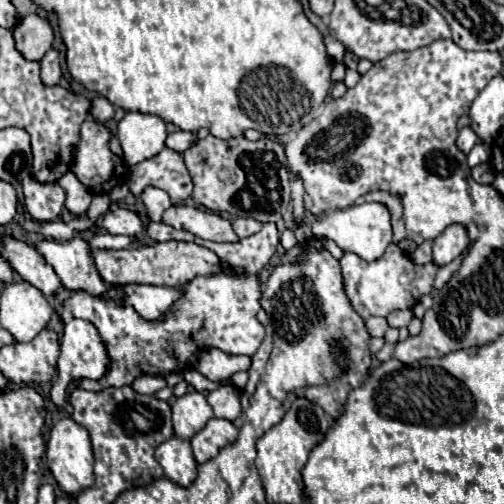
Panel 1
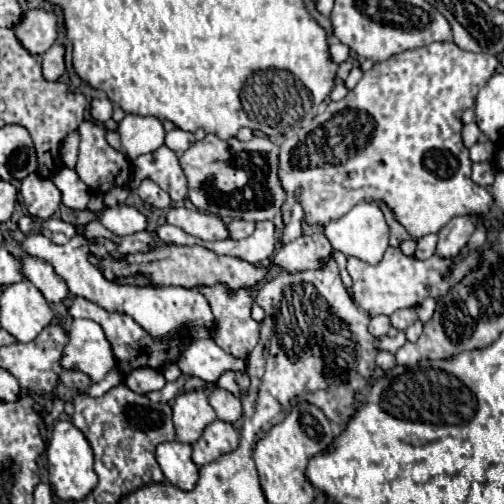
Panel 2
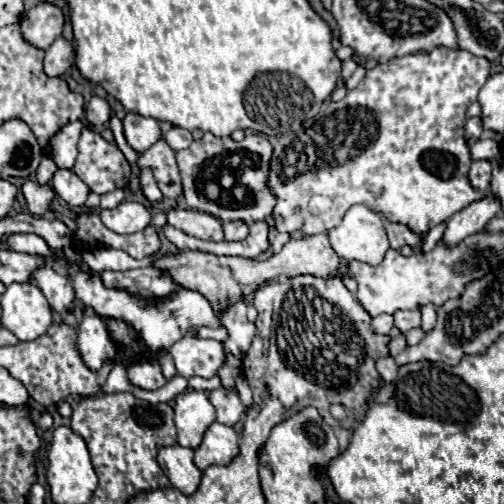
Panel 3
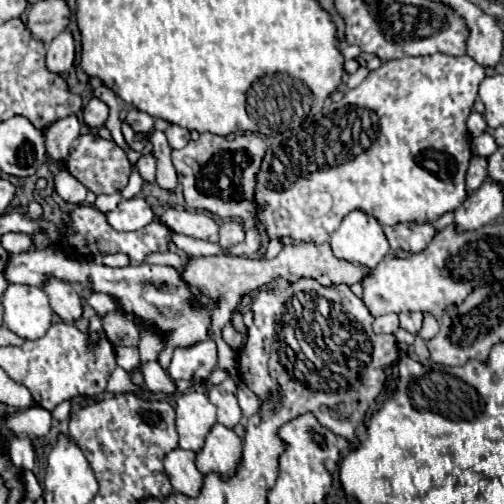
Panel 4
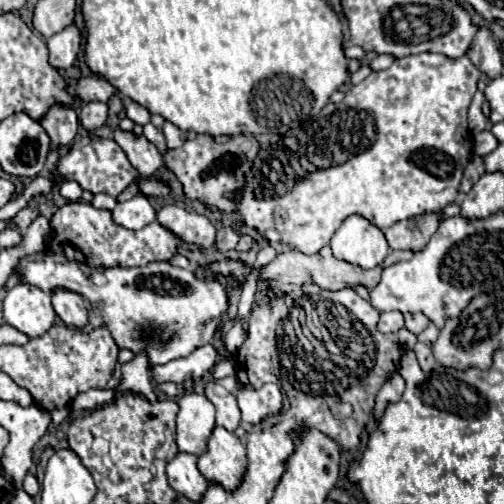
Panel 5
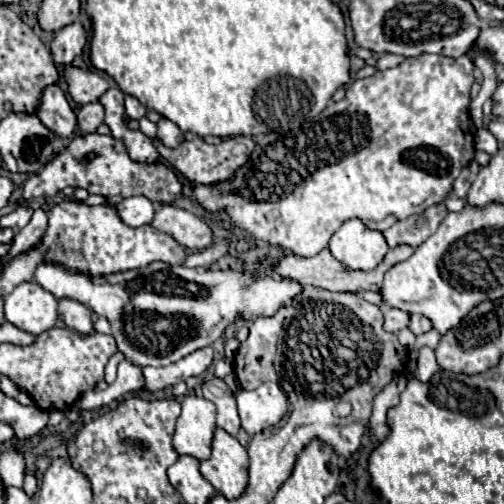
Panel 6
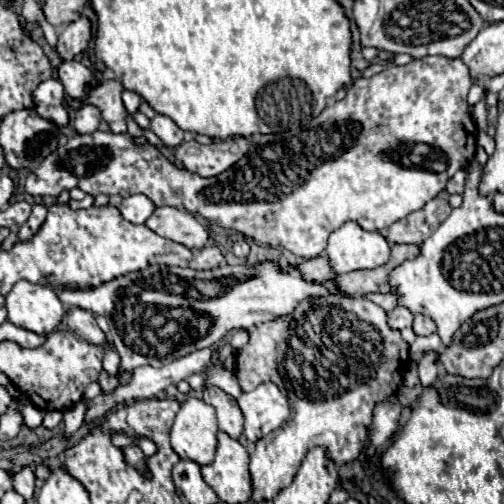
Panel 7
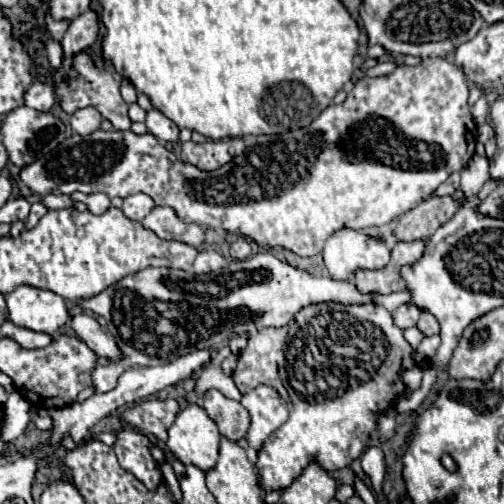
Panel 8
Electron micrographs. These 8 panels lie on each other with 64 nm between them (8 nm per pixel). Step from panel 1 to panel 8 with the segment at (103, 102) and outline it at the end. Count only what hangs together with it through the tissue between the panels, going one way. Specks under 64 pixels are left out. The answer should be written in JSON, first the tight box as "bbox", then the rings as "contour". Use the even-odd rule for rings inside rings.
{"bbox":[70,106,102,136],"contour":[[[88,106],[88,108],[82,108],[78,112],[72,114],[70,118],[70,126],[74,132],[78,132],[80,136],[88,136],[92,132],[96,132],[100,128],[100,122],[102,122],[102,116],[96,108]]]}

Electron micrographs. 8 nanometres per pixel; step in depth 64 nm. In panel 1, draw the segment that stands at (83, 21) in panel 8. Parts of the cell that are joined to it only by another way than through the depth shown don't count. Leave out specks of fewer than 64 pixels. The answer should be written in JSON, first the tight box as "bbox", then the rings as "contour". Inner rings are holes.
{"bbox":[40,50,62,86],"contour":[[[48,50],[44,54],[44,58],[40,60],[40,66],[42,66],[42,82],[46,86],[54,86],[58,84],[58,80],[62,78],[62,66],[60,66],[60,54],[58,50]]]}

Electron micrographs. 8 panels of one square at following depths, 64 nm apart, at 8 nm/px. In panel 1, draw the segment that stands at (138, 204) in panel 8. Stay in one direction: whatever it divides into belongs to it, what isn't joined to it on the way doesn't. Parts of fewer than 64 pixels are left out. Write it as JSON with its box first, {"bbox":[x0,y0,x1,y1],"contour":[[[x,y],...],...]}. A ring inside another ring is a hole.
{"bbox":[100,208,144,236],"contour":[[[112,208],[102,216],[100,222],[110,234],[124,234],[124,236],[136,236],[144,228],[140,216],[128,208]]]}

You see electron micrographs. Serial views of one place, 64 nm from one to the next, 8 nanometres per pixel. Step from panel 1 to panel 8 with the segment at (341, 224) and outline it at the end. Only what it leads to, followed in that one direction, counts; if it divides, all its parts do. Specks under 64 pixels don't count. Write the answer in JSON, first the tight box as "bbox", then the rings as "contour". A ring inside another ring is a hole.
{"bbox":[322,228,390,280],"contour":[[[350,228],[332,234],[322,256],[334,280],[354,280],[356,270],[380,270],[390,262],[390,250],[382,240]]]}

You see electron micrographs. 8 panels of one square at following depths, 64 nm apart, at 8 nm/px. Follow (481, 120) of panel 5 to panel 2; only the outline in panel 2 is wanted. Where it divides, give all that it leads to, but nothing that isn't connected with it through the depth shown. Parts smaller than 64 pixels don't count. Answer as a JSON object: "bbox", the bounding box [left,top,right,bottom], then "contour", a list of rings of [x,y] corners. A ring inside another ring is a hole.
{"bbox":[462,122,482,148],"contour":[[[470,122],[470,124],[464,124],[462,138],[464,138],[464,144],[466,144],[468,148],[480,140],[480,134],[482,134],[482,132],[480,132],[480,128],[478,128],[474,122]]]}

